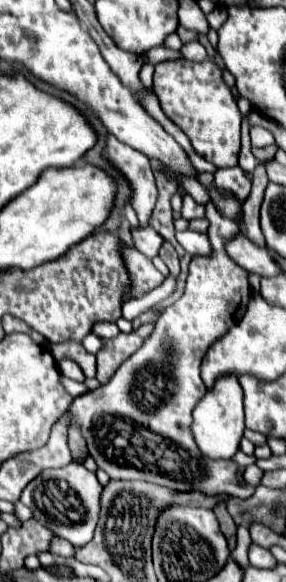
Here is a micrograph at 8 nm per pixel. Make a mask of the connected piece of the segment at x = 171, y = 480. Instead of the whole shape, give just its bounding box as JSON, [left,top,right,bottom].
[66,202,256,500]

